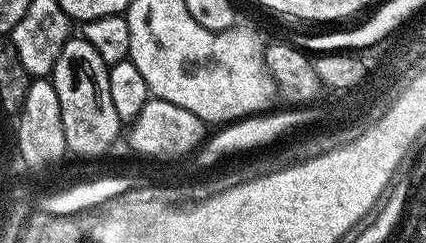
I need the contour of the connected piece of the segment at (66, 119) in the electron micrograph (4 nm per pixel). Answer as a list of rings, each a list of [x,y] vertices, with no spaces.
[[[80,35],[70,36],[63,51],[59,51],[59,59],[55,59],[55,67],[51,74],[51,80],[55,87],[55,95],[59,95],[59,111],[63,115],[63,139],[66,150],[77,157],[101,157],[117,141],[117,136],[122,136],[123,122],[119,111],[115,111],[115,103],[111,99],[111,79],[109,78],[109,66],[99,59],[95,47],[87,43]]]

